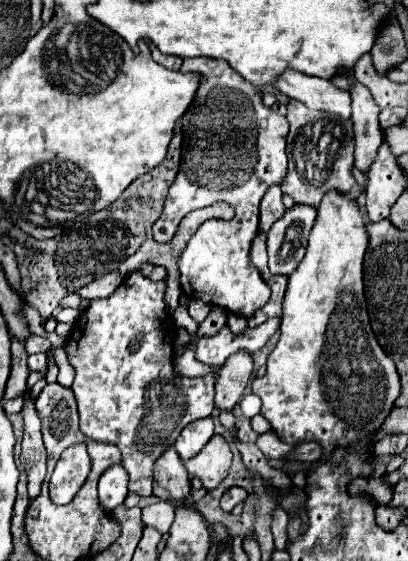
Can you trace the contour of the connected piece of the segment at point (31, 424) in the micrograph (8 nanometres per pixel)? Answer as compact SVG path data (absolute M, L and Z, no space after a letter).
M32 390L24 394L24 406L20 414L24 418L24 440L20 462L28 474L28 494L30 498L36 498L40 494L40 484L46 476L46 448L42 442L40 416L36 412L36 398L32 396Z

